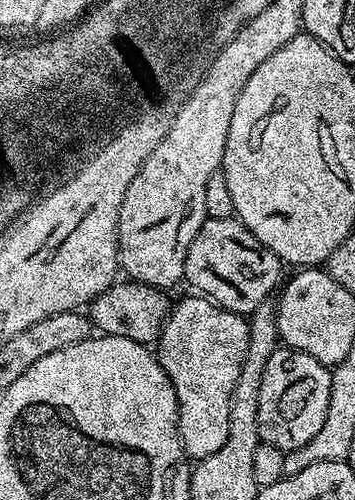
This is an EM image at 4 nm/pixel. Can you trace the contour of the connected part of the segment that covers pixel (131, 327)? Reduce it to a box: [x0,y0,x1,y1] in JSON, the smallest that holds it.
[88,280,172,344]

